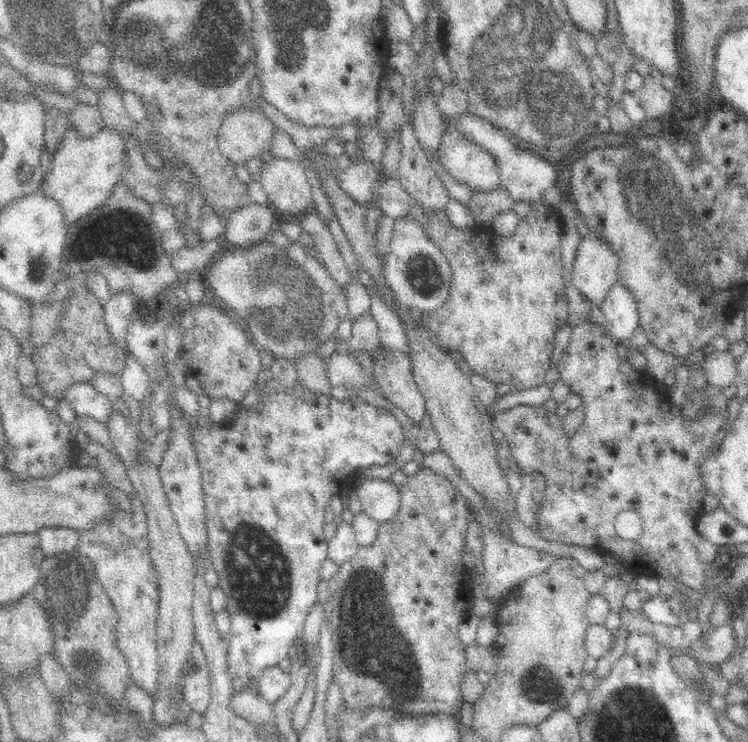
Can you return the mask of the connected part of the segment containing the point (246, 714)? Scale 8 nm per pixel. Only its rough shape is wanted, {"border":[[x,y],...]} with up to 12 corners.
{"border":[[233,690],[228,709],[254,725],[274,720],[273,706]]}

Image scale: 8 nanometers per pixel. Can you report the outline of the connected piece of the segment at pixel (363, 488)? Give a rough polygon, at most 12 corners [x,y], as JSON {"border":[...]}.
{"border":[[363,480],[361,513],[385,527],[399,512],[399,486]]}

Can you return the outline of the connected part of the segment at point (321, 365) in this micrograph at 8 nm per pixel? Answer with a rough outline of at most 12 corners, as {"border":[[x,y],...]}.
{"border":[[309,352],[293,364],[300,385],[330,394],[325,360]]}

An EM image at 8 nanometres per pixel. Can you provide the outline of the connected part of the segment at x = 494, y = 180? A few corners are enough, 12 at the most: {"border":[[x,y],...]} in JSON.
{"border":[[456,131],[437,158],[448,175],[474,191],[501,186],[488,151]]}

